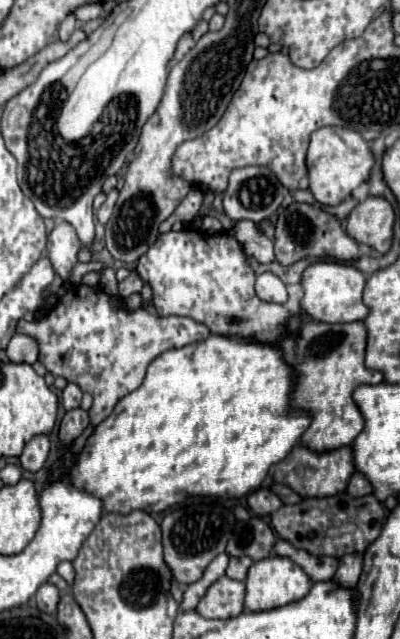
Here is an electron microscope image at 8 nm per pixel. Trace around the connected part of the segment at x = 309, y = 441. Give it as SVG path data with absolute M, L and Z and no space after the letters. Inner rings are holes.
M311 320L303 326L297 338L285 338L285 360L297 370L299 380L293 390L293 406L311 410L311 426L301 436L301 444L311 450L333 450L339 446L351 446L357 434L363 430L365 420L353 400L353 392L361 384L383 382L383 372L365 368L367 330L363 322L351 324L325 324Z

